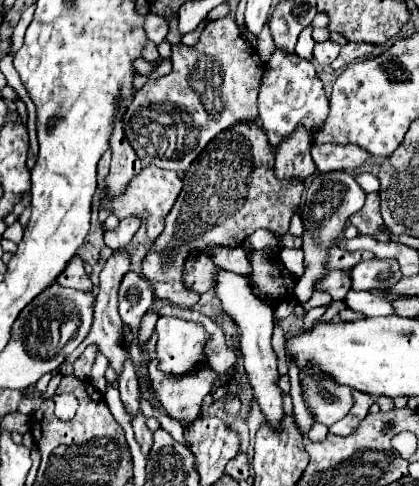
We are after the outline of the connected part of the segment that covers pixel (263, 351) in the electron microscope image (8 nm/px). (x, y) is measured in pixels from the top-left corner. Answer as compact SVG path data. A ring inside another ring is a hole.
M220 271L218 273L218 285L216 293L224 305L224 311L232 315L232 319L240 325L242 329L242 341L240 349L244 355L244 369L250 381L250 387L254 389L254 399L260 405L260 411L266 419L266 423L274 431L282 431L282 419L284 419L284 409L282 409L282 389L278 387L278 361L276 353L272 351L270 339L272 339L272 327L274 327L274 309L266 303L262 303L258 297L252 295L252 289L248 281L242 275L236 275L232 271Z

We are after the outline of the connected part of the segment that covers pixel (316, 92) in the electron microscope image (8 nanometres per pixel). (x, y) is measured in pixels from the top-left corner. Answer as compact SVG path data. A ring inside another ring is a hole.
M276 49L272 59L266 63L266 71L262 77L258 93L258 113L270 149L278 149L278 145L298 127L304 127L310 135L316 135L322 129L324 119L328 117L328 99L312 63L298 55L282 55L280 49Z

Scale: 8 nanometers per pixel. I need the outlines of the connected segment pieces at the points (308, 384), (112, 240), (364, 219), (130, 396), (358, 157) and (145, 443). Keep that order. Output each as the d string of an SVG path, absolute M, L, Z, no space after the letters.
M302 379L302 389L304 389L304 401L306 405L312 405L316 409L314 421L332 425L346 417L354 405L352 389L340 389L340 385L332 385L332 381L304 381Z
M132 217L132 219L122 219L120 221L120 225L114 229L114 231L106 231L104 233L104 243L110 247L110 249L124 249L130 241L132 241L132 237L134 237L134 233L138 231L138 227L140 227L140 221L136 221L136 217Z
M368 193L366 203L360 209L360 213L354 213L350 217L350 223L358 227L358 235L372 235L376 241L390 241L390 235L382 229L382 217L380 217L380 197L378 193Z
M130 357L124 363L124 371L120 375L120 401L122 401L122 405L124 405L124 409L130 417L134 417L136 413L142 413L142 409L140 409L140 391L138 391L134 365L132 365Z
M312 145L312 159L320 173L326 171L354 171L366 163L370 155L356 145Z
M136 415L132 419L132 427L134 427L134 435L136 435L136 441L138 441L142 453L148 455L148 451L152 447L152 431L148 431L148 427L146 427L144 421L146 421L144 415Z

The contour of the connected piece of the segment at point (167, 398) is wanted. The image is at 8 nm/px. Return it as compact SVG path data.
M156 359L148 363L148 371L156 399L162 403L166 415L176 421L194 421L200 415L202 401L216 379L216 373L208 365L204 365L196 377L184 377L184 381L164 377L164 373L156 369Z

